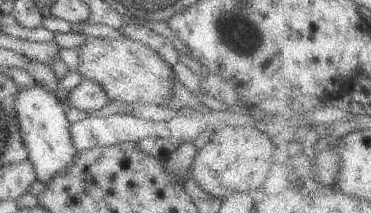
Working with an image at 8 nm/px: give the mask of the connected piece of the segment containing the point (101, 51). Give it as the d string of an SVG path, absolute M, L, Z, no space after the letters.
M87 37L83 45L74 49L79 52L79 71L85 80L95 81L107 91L109 100L126 104L143 103L167 106L173 97L173 67L151 47L127 37L101 39Z

